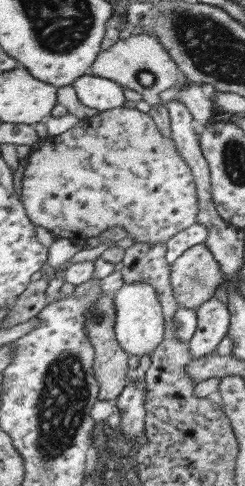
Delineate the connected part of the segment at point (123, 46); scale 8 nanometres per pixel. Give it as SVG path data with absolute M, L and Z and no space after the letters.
M149 31L129 36L125 40L118 40L110 49L102 50L90 73L98 77L111 78L112 81L123 85L124 89L139 91L142 94L142 100L150 107L162 101L160 99L162 91L180 87L183 77L171 53Z

